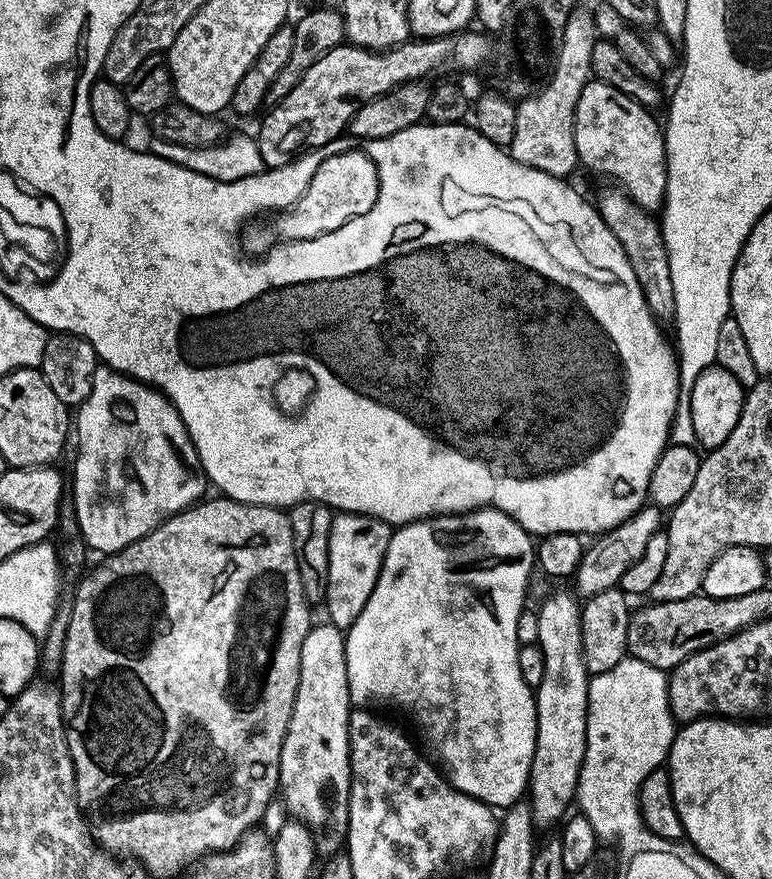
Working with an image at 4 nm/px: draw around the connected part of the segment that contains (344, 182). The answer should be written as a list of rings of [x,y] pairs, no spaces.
[[[357,150],[357,152],[340,152],[337,156],[325,155],[314,178],[310,178],[303,185],[300,197],[290,208],[283,209],[277,215],[280,217],[273,222],[273,229],[268,224],[256,224],[260,222],[249,223],[243,229],[243,251],[248,254],[263,254],[277,241],[313,240],[322,234],[330,234],[346,222],[370,211],[378,198],[379,189],[380,179],[374,162],[367,152]]]

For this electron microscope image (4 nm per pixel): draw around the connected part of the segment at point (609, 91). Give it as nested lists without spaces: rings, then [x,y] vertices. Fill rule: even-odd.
[[[593,78],[582,90],[582,98],[578,98],[574,142],[577,161],[583,167],[585,164],[590,171],[609,176],[609,181],[627,192],[639,208],[655,213],[666,194],[666,154],[661,121],[652,115],[634,98],[622,94],[622,90]]]

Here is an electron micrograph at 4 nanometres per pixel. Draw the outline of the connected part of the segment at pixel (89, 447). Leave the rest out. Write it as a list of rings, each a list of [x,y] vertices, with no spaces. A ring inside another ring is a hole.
[[[107,366],[97,367],[94,374],[94,382],[90,386],[90,394],[79,405],[77,414],[74,416],[74,444],[76,440],[76,469],[70,476],[70,503],[76,509],[76,521],[80,527],[80,536],[84,539],[85,545],[92,548],[99,554],[111,554],[121,552],[126,546],[130,546],[138,538],[150,534],[164,520],[170,516],[183,512],[185,508],[191,508],[205,495],[206,477],[204,469],[200,467],[200,459],[196,453],[196,448],[192,444],[190,434],[178,414],[178,410],[168,401],[168,397],[163,392],[157,390],[153,385],[143,384],[140,380],[135,380],[132,376],[125,376],[122,372],[116,372]]]

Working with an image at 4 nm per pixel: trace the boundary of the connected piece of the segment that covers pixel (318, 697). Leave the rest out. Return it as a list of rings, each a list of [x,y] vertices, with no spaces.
[[[330,622],[323,623],[313,623],[302,642],[298,690],[280,751],[279,787],[287,811],[312,831],[317,853],[327,858],[337,855],[348,839],[352,758],[348,750],[345,633]]]

